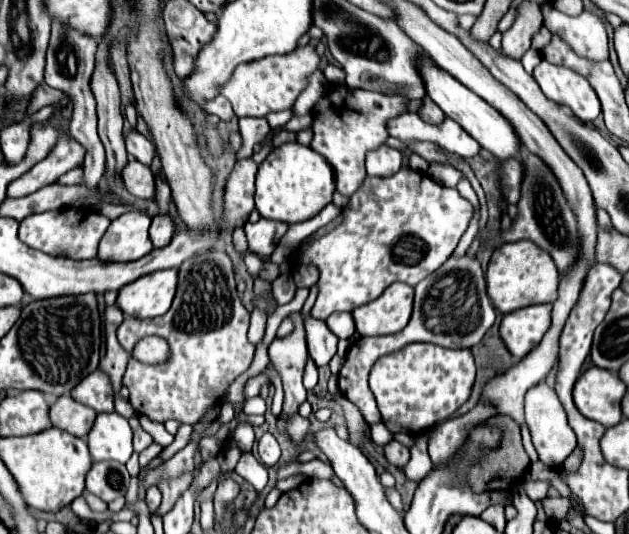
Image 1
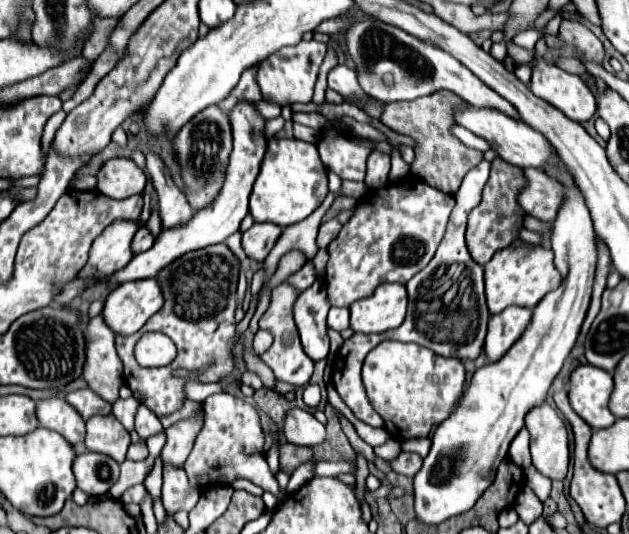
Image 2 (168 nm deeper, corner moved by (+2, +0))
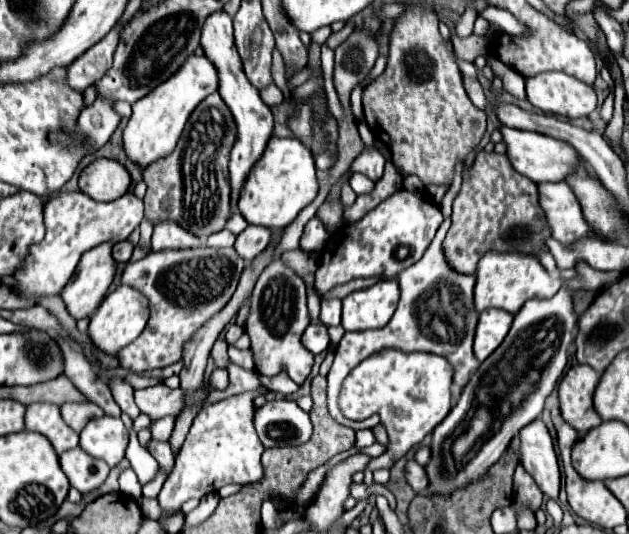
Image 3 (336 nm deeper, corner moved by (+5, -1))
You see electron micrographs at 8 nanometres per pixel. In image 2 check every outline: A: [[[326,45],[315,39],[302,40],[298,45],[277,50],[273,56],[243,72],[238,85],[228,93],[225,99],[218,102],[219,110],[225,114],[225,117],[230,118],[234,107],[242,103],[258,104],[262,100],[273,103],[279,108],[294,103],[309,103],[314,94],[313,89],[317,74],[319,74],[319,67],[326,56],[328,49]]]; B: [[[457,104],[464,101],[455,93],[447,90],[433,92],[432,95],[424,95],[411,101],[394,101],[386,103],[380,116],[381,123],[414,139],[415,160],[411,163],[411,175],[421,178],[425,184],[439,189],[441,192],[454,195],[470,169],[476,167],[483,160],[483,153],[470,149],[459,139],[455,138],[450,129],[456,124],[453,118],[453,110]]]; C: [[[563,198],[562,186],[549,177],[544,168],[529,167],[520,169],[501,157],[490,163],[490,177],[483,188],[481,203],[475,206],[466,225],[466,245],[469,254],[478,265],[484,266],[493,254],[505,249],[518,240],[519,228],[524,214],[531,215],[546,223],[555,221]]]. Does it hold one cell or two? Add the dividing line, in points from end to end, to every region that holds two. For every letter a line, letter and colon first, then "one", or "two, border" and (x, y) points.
A: two, border (258, 65), (255, 69), (254, 78), (262, 99)
B: one
C: two, border (523, 170), (522, 175), (525, 183), (516, 194), (516, 202), (524, 213)

